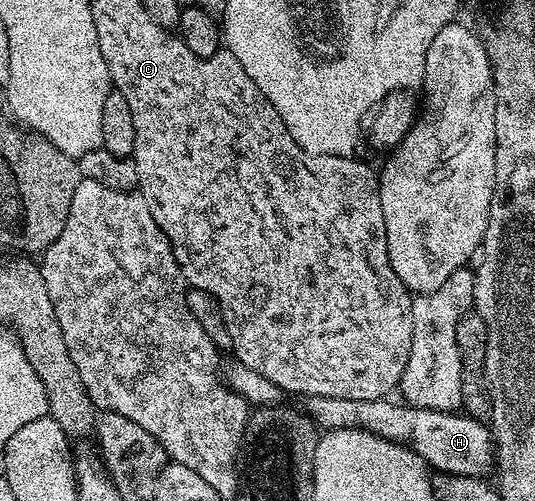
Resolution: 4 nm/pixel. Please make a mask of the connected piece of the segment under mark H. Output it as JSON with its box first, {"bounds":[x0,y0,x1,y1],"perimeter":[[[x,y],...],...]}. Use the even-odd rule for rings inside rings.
{"bounds":[306,394,496,478],"perimeter":[[[313,394],[307,399],[306,413],[319,429],[325,431],[366,429],[380,438],[407,444],[433,471],[442,474],[484,478],[488,473],[493,473],[496,443],[492,440],[491,429],[485,423],[474,420],[463,412],[427,410],[392,401],[388,398],[342,400],[334,396]]]}

